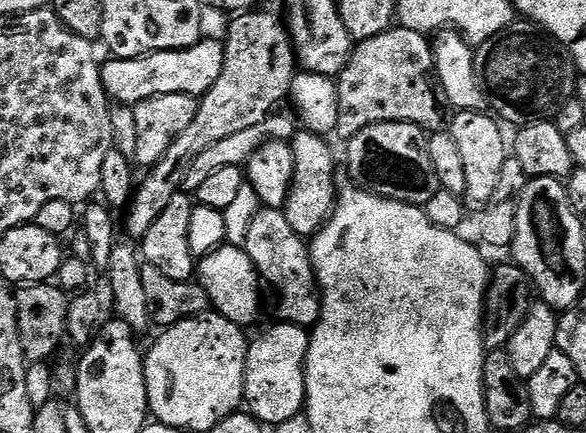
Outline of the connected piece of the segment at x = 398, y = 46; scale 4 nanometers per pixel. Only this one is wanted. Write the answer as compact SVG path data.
M392 27L381 35L358 42L352 48L347 65L337 78L337 99L339 110L336 113L335 133L349 139L365 127L382 121L413 123L425 131L439 131L444 128L443 109L435 80L435 56L431 50L432 42L417 31L402 27Z

